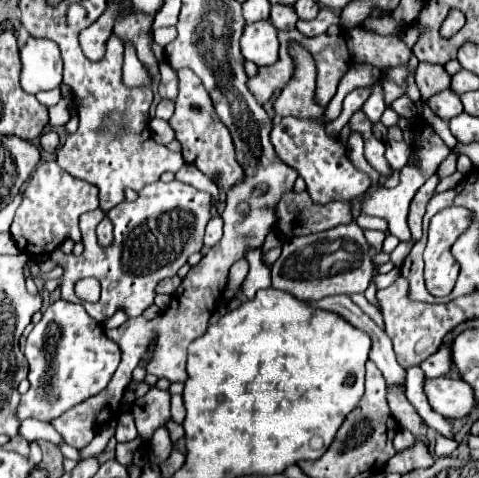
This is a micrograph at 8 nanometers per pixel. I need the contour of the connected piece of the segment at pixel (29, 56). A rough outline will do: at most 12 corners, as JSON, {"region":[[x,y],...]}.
{"region":[[30,37],[20,49],[26,93],[60,87],[56,43]]}

